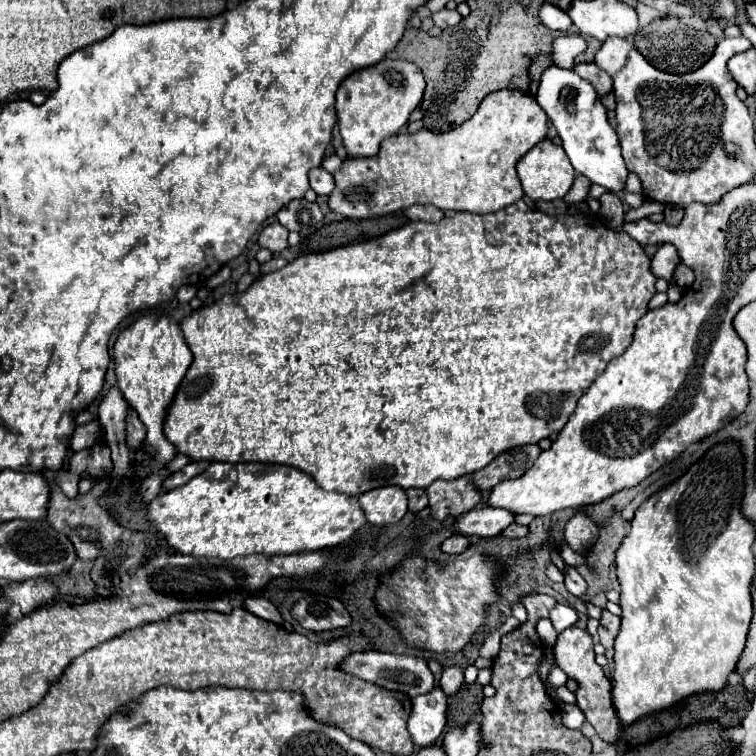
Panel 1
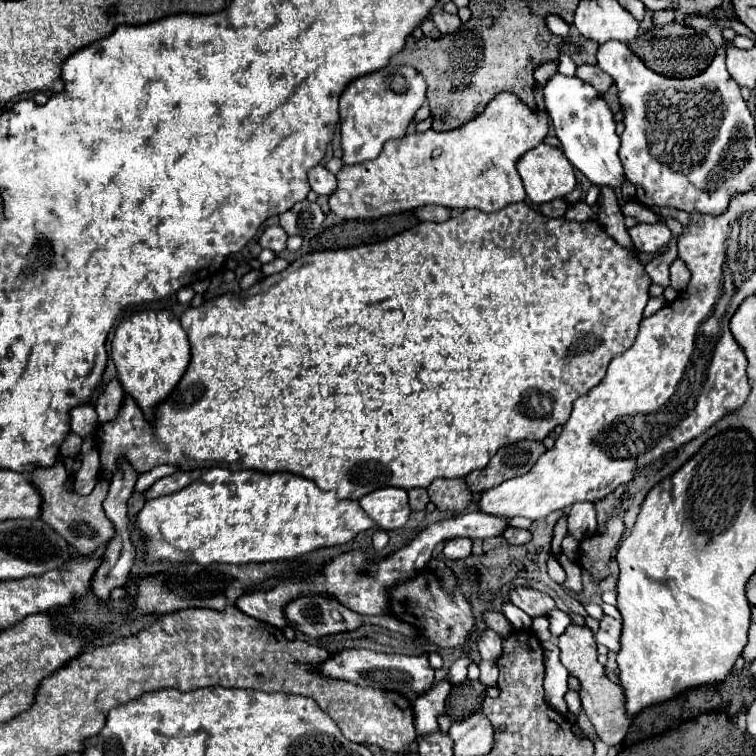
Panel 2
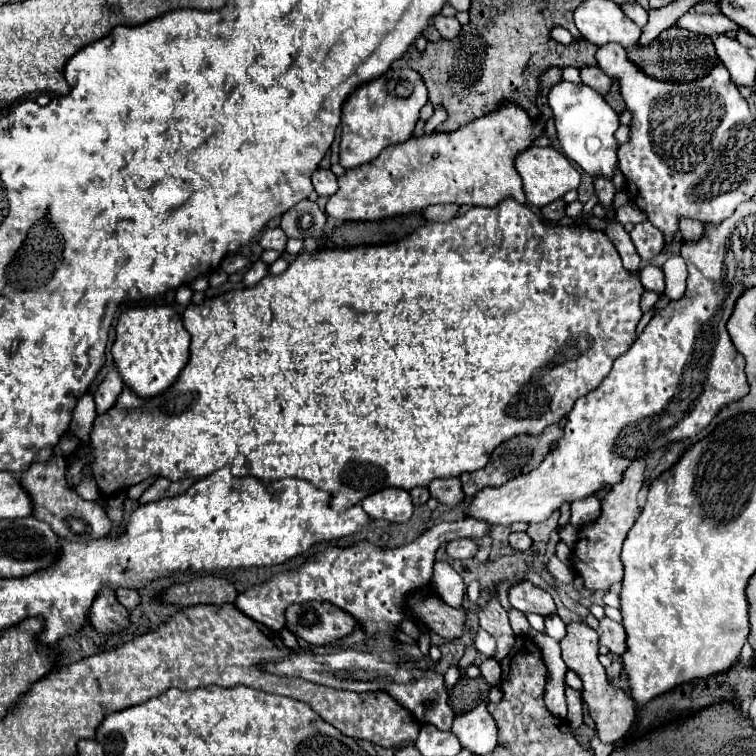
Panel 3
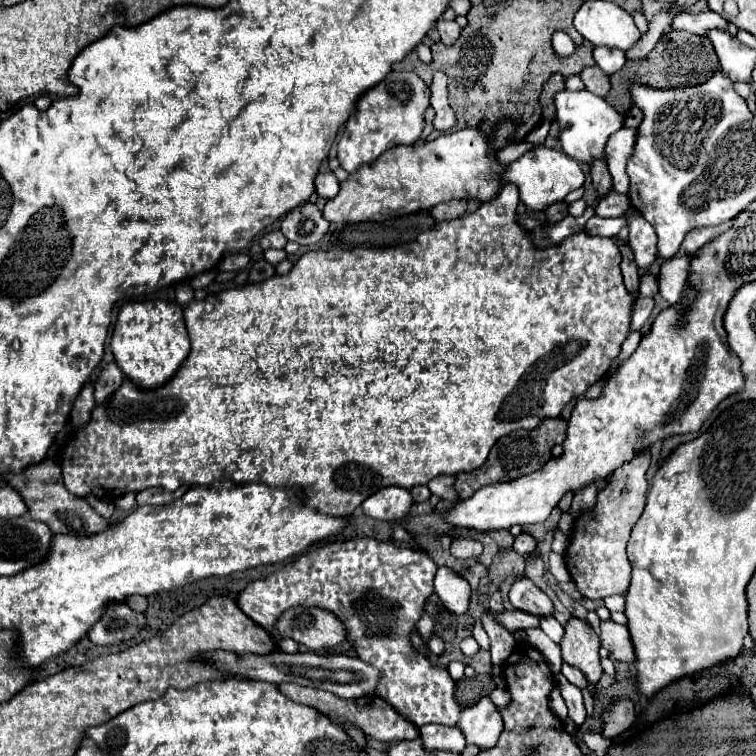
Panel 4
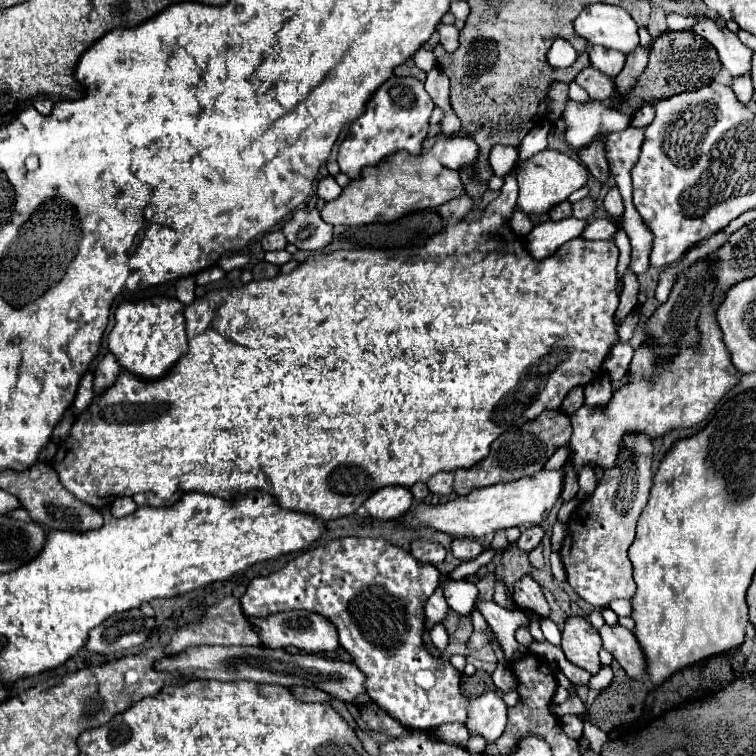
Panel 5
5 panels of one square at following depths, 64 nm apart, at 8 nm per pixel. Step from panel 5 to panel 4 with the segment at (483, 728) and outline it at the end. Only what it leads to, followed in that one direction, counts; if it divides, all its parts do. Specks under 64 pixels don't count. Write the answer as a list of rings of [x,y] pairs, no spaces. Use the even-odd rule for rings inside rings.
[[[488,696],[478,700],[474,706],[464,708],[460,720],[456,722],[456,728],[462,730],[466,742],[478,746],[480,750],[496,746],[502,726],[504,724],[498,714],[498,708]]]

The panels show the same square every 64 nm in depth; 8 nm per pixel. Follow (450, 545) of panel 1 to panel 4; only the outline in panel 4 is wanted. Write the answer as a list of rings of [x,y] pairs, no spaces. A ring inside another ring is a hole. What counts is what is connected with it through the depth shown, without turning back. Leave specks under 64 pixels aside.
[[[454,538],[450,554],[454,558],[478,558],[482,554],[482,544],[472,538]]]

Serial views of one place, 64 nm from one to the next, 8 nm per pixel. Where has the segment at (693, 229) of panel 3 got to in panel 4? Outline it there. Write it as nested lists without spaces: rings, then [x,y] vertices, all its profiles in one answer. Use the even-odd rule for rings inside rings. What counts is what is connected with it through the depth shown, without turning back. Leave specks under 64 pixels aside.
[[[734,218],[714,227],[696,228],[690,231],[685,236],[676,256],[695,252],[698,248],[700,248],[700,246],[704,245],[706,242],[709,242],[712,238],[719,236],[726,230],[732,228],[733,223]]]

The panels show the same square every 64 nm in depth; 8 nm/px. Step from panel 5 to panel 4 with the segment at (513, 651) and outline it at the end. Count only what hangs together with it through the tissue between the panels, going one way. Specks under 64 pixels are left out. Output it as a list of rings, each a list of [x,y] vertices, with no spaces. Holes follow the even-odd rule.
[[[504,610],[502,614],[498,614],[498,620],[510,632],[516,632],[520,628],[538,628],[540,626],[540,616],[534,616],[534,614],[528,614],[528,612],[520,612],[520,610]]]

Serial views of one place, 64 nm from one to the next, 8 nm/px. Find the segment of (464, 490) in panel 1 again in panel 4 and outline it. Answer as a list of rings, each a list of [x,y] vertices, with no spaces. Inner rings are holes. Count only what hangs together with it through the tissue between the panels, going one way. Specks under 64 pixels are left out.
[[[436,476],[436,478],[430,480],[428,488],[430,488],[430,492],[436,494],[438,498],[456,502],[456,500],[458,500],[458,494],[456,494],[456,490],[454,490],[454,482],[456,482],[454,476]]]

